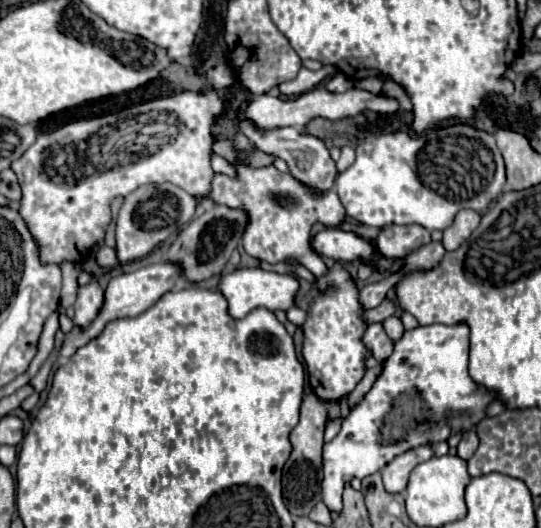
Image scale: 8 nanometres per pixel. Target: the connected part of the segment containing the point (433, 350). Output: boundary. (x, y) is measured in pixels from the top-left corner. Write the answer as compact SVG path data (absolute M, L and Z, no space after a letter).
M436 323L406 331L404 337L394 343L394 353L386 359L384 371L370 393L344 419L340 433L324 445L321 495L330 511L342 511L342 489L352 477L364 479L380 471L396 455L418 445L446 441L452 433L452 423L456 433L466 431L470 425L484 419L484 409L494 401L494 393L478 387L468 375L468 333L466 327L446 327Z

